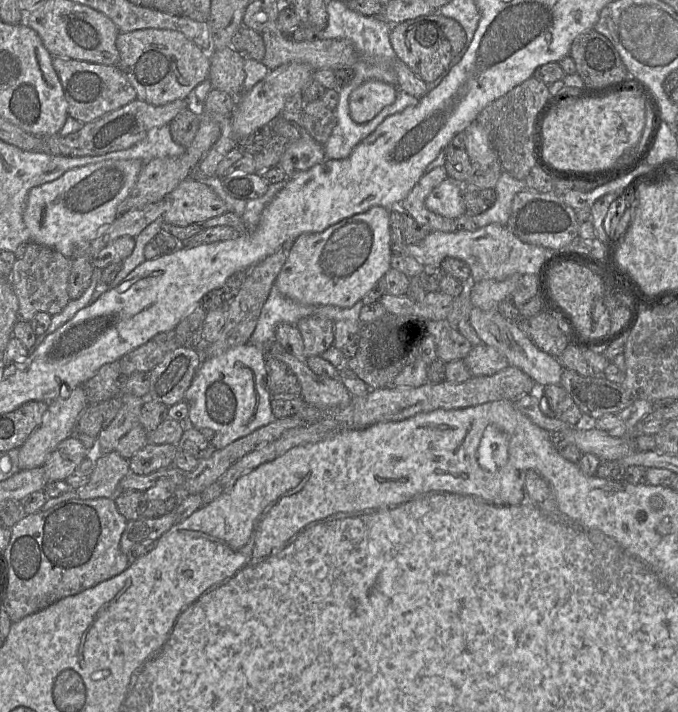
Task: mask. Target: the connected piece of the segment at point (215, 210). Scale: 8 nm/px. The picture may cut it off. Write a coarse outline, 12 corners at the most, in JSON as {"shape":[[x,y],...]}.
{"shape":[[189,176],[164,198],[164,223],[202,224],[228,211]]}

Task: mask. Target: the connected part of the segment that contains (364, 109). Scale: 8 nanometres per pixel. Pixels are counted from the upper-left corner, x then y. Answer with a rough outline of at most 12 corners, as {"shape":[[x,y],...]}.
{"shape":[[378,80],[349,96],[358,124],[372,120],[396,100],[397,87]]}

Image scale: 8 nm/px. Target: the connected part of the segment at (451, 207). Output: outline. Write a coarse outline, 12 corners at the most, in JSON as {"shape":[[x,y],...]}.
{"shape":[[449,177],[425,200],[441,216],[467,213],[464,186]]}

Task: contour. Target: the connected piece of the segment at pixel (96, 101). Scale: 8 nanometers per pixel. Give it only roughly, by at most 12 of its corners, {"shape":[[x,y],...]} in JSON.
{"shape":[[52,65],[68,116],[93,122],[137,99],[116,66]]}

